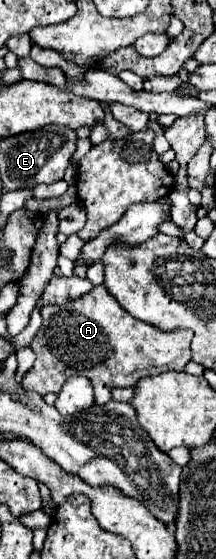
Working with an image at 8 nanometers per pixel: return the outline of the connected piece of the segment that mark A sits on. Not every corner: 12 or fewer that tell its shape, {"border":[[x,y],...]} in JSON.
{"border":[[105,286],[41,308],[23,388],[111,388],[183,370],[193,330],[125,312]]}

